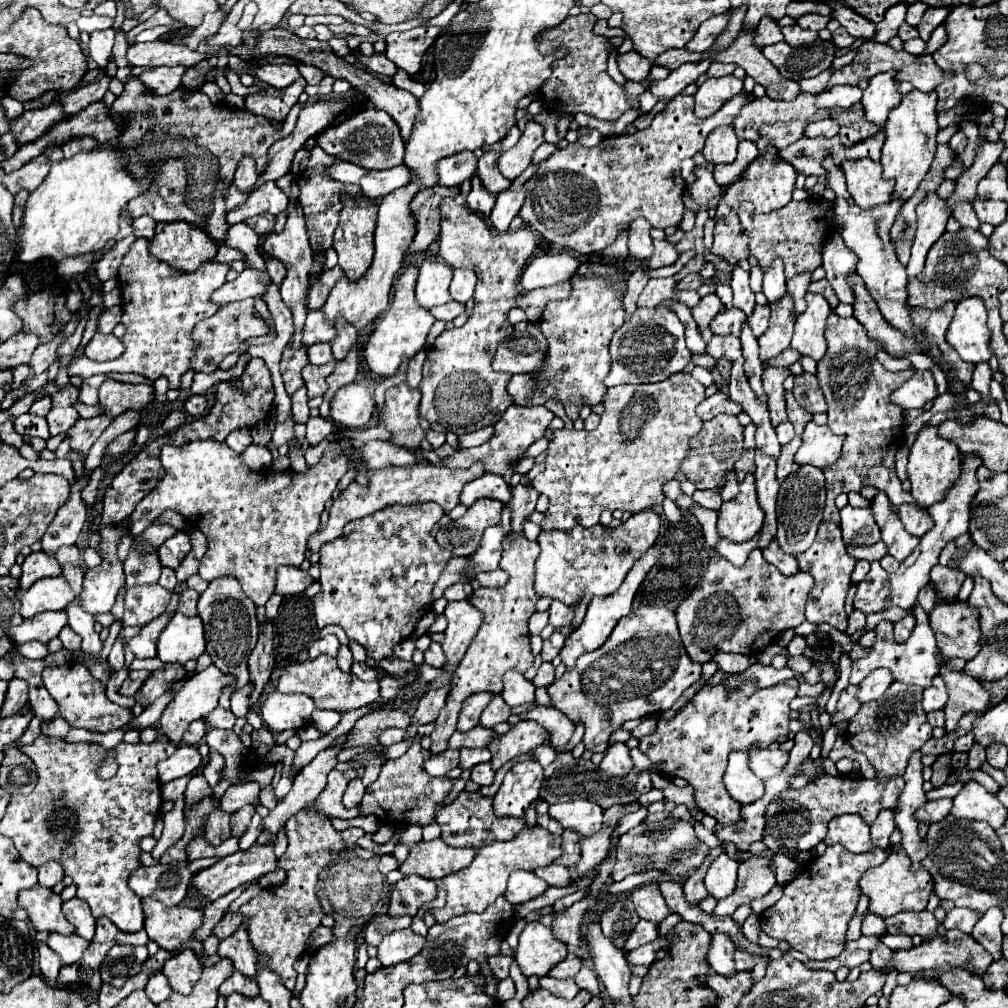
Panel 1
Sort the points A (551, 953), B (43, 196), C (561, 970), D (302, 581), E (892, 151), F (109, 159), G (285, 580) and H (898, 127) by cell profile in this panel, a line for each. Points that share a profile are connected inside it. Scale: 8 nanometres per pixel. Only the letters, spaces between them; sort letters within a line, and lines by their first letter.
A
B F
C
D G
E H

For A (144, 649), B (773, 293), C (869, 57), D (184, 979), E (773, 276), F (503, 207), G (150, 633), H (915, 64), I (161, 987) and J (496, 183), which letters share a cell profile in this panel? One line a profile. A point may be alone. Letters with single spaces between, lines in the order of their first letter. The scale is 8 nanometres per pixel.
A G
B E
C H
D
F
I
J

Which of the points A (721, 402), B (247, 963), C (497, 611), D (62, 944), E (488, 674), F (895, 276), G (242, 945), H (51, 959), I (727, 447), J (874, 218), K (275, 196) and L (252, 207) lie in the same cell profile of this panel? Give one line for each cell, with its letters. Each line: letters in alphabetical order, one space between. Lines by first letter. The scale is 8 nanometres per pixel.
A
B G
C E
D
F J
H
I
K L

